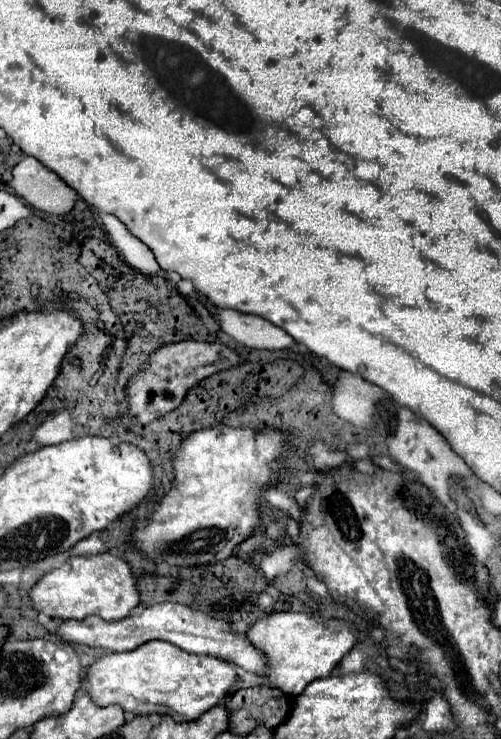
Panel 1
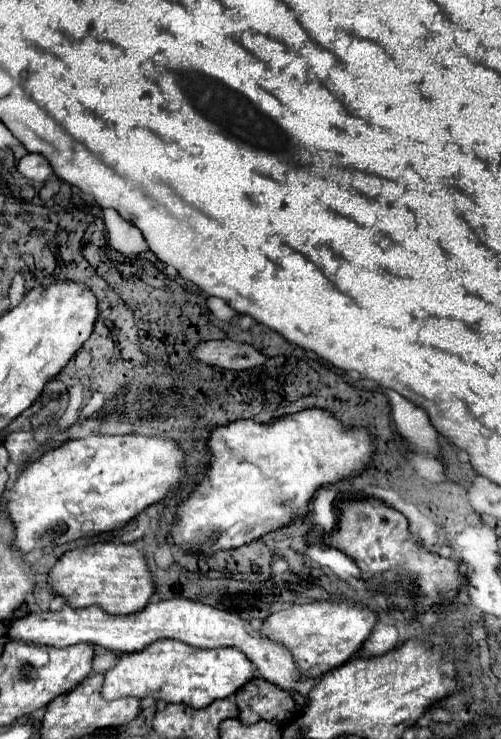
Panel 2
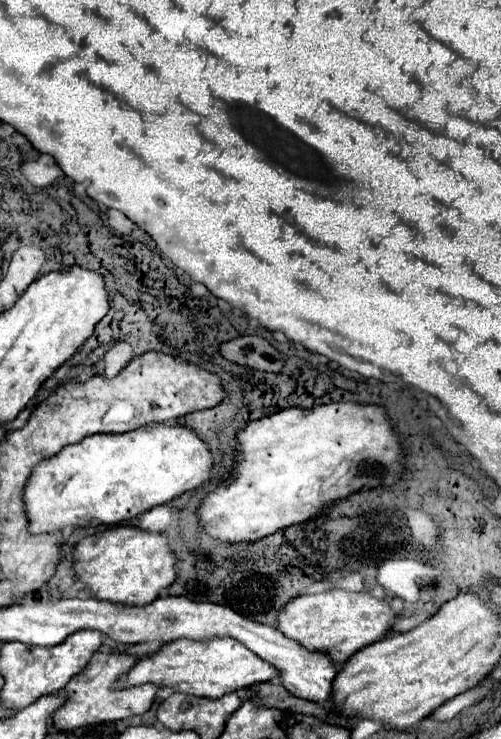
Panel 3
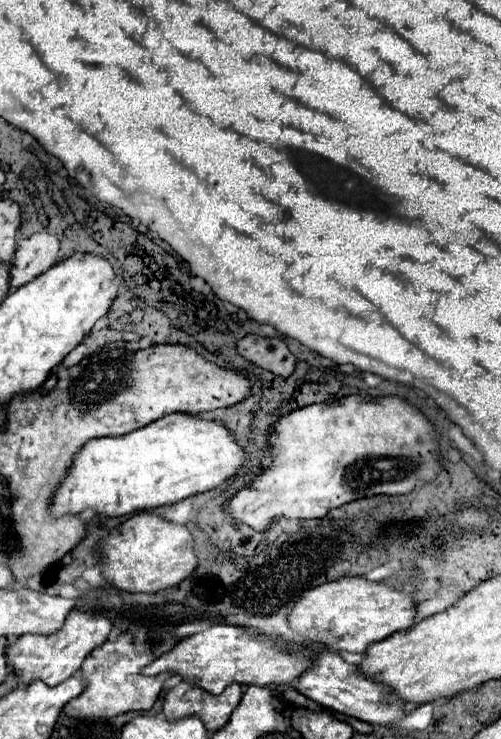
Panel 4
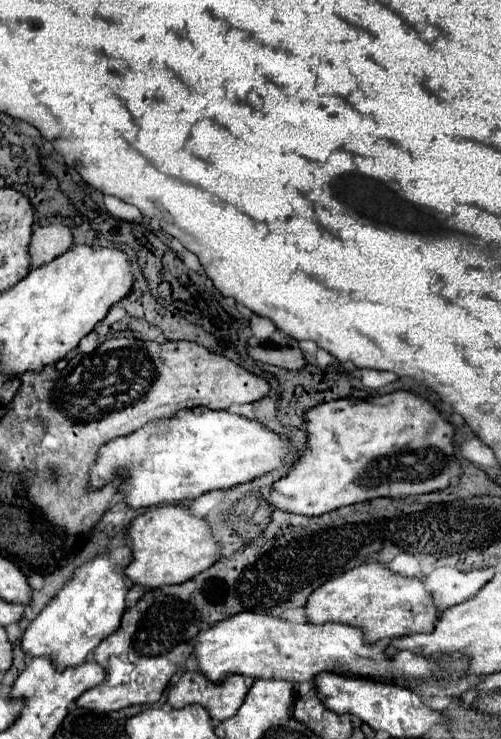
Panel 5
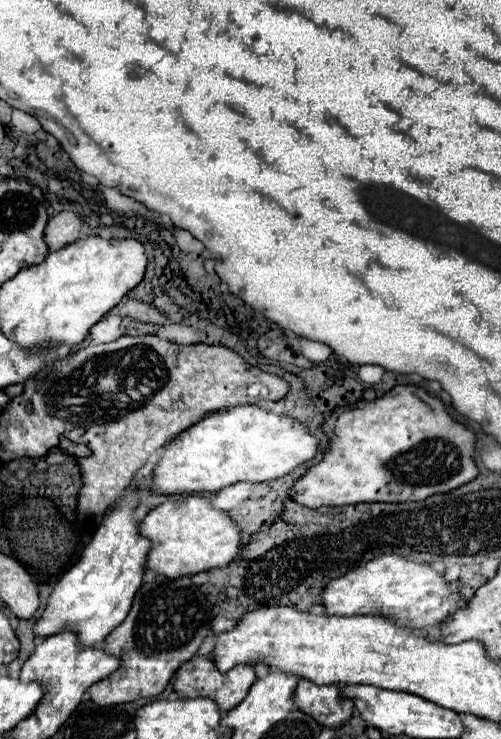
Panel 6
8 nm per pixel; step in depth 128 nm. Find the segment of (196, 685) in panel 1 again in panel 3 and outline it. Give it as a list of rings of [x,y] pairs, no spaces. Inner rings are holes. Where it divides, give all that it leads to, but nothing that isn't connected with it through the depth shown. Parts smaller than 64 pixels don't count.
[[[180,638],[164,644],[154,654],[140,658],[130,672],[122,674],[112,688],[132,688],[140,684],[156,684],[168,686],[174,692],[184,692],[200,698],[220,698],[228,692],[236,692],[240,688],[250,688],[260,682],[268,682],[278,678],[278,670],[272,664],[260,660],[254,652],[250,652],[244,644],[230,638],[214,638],[204,642],[194,642],[188,638]]]

